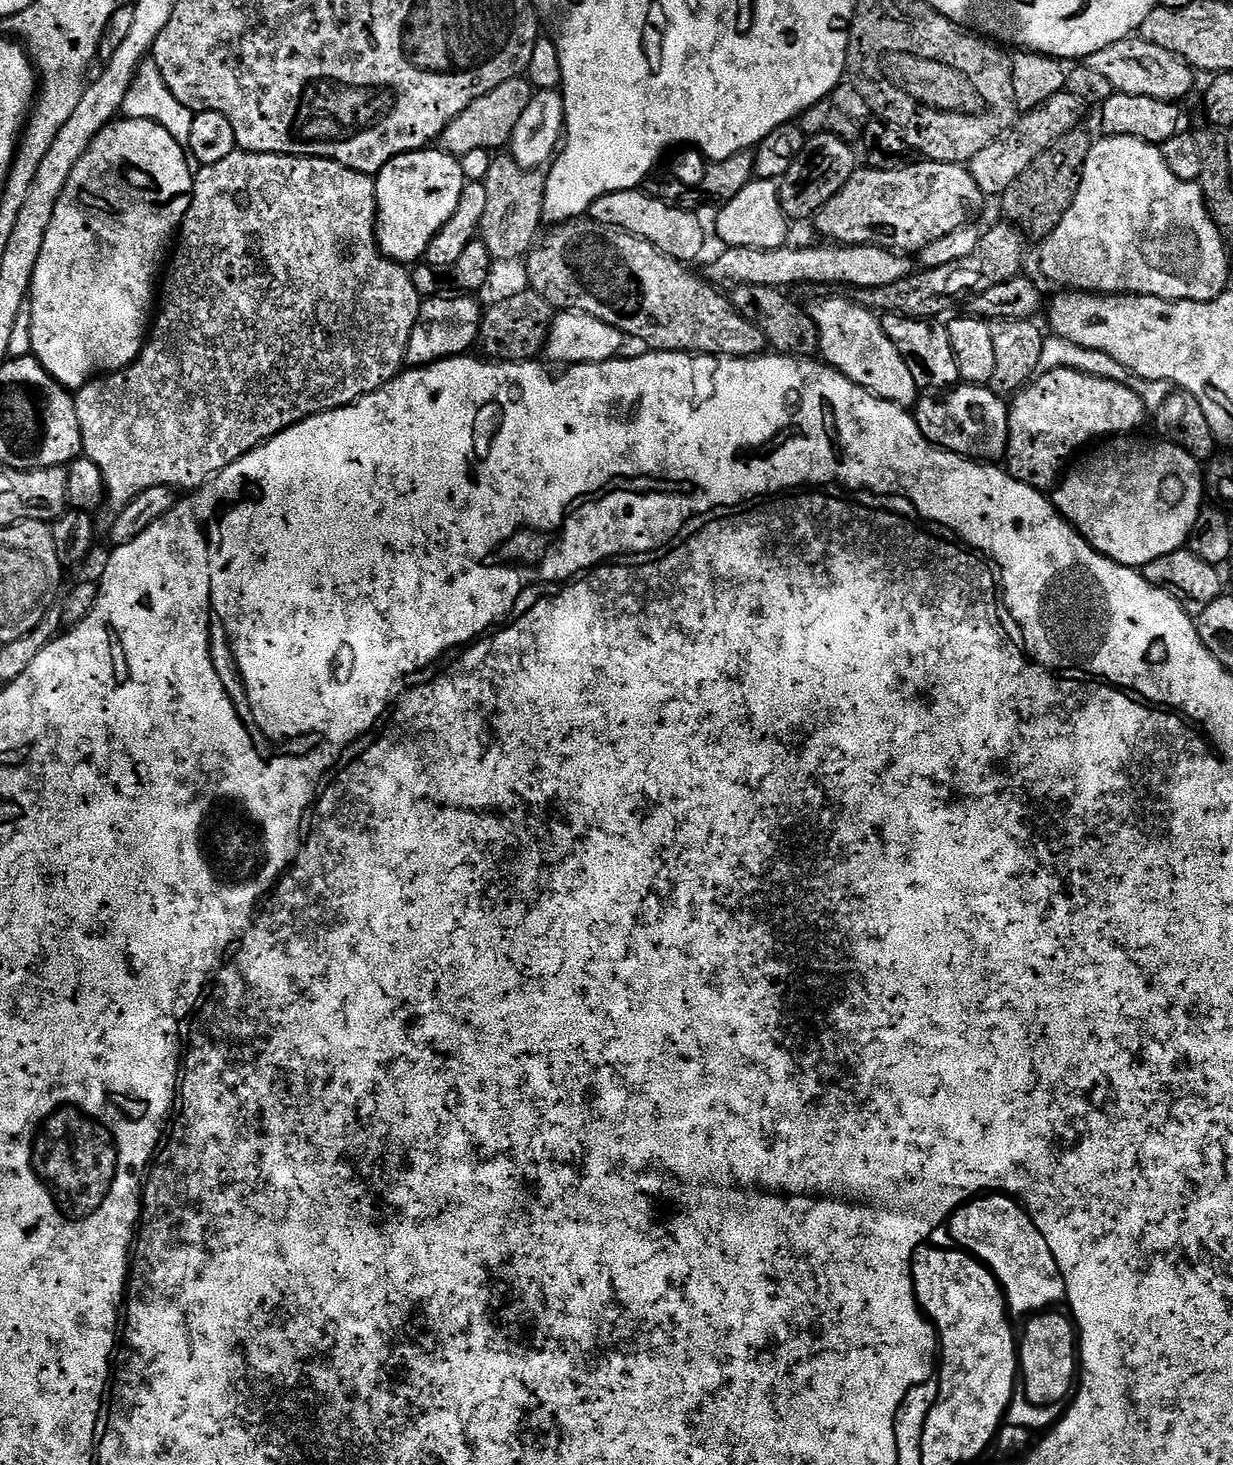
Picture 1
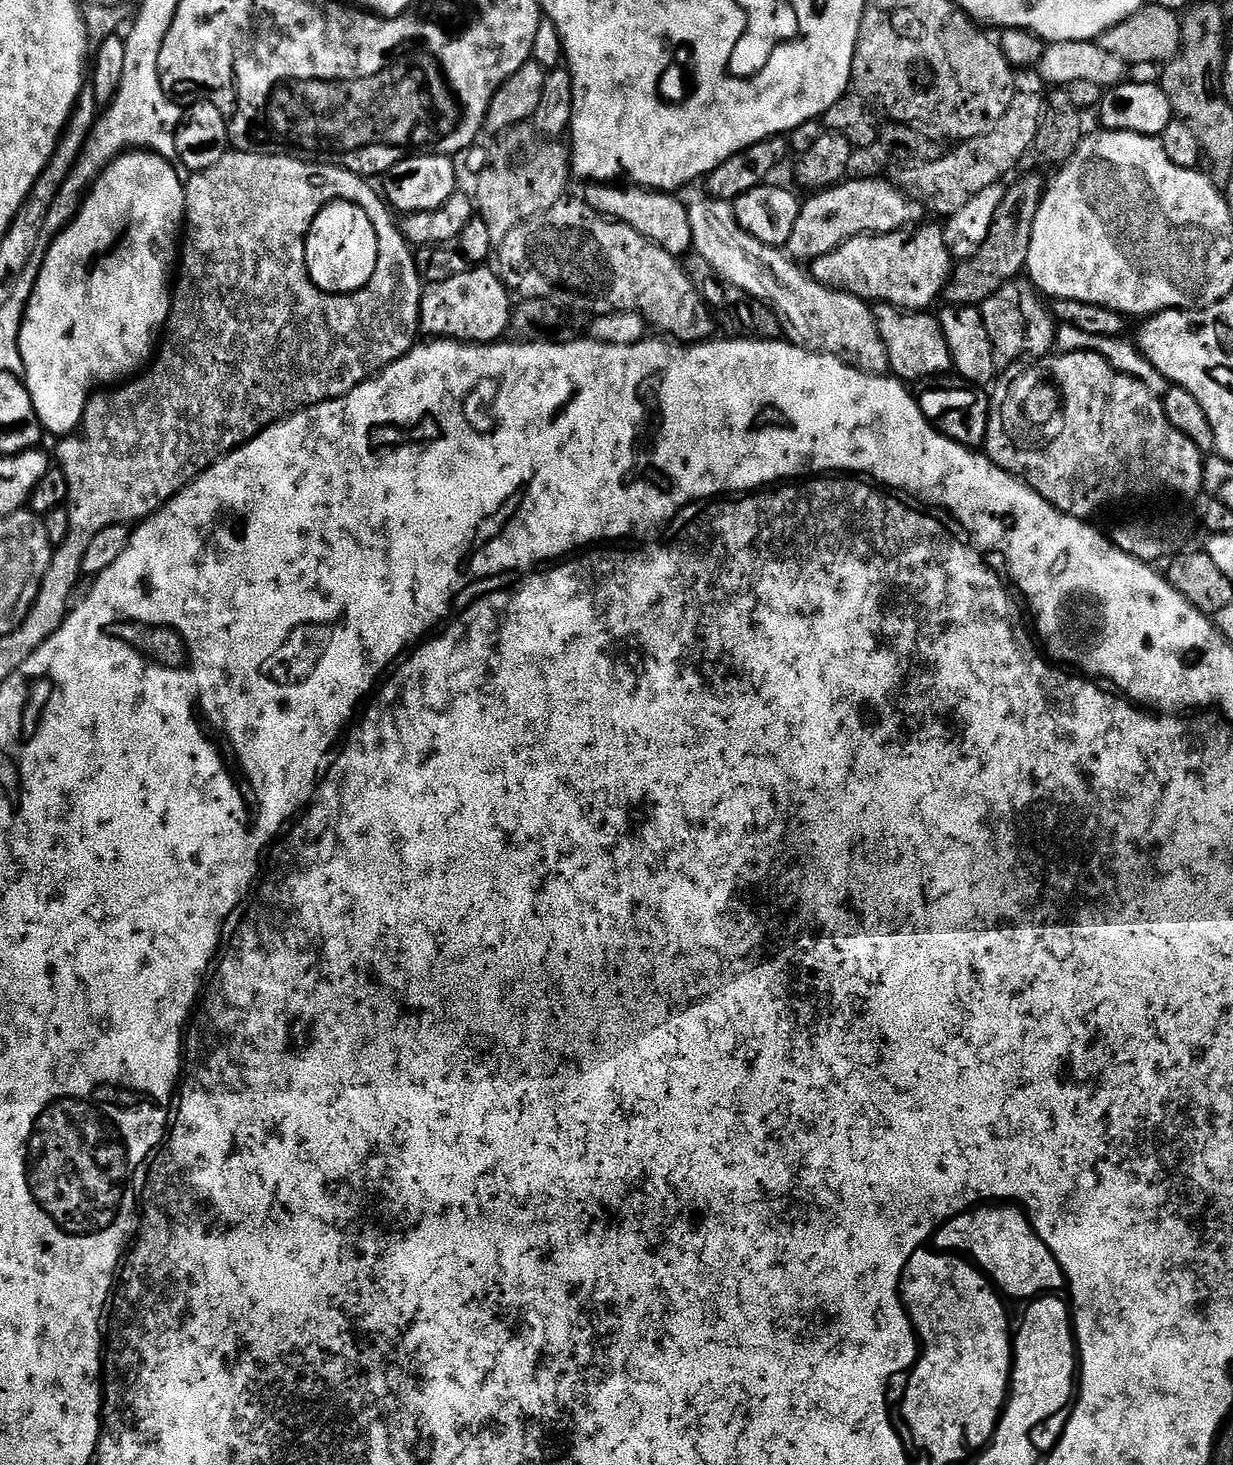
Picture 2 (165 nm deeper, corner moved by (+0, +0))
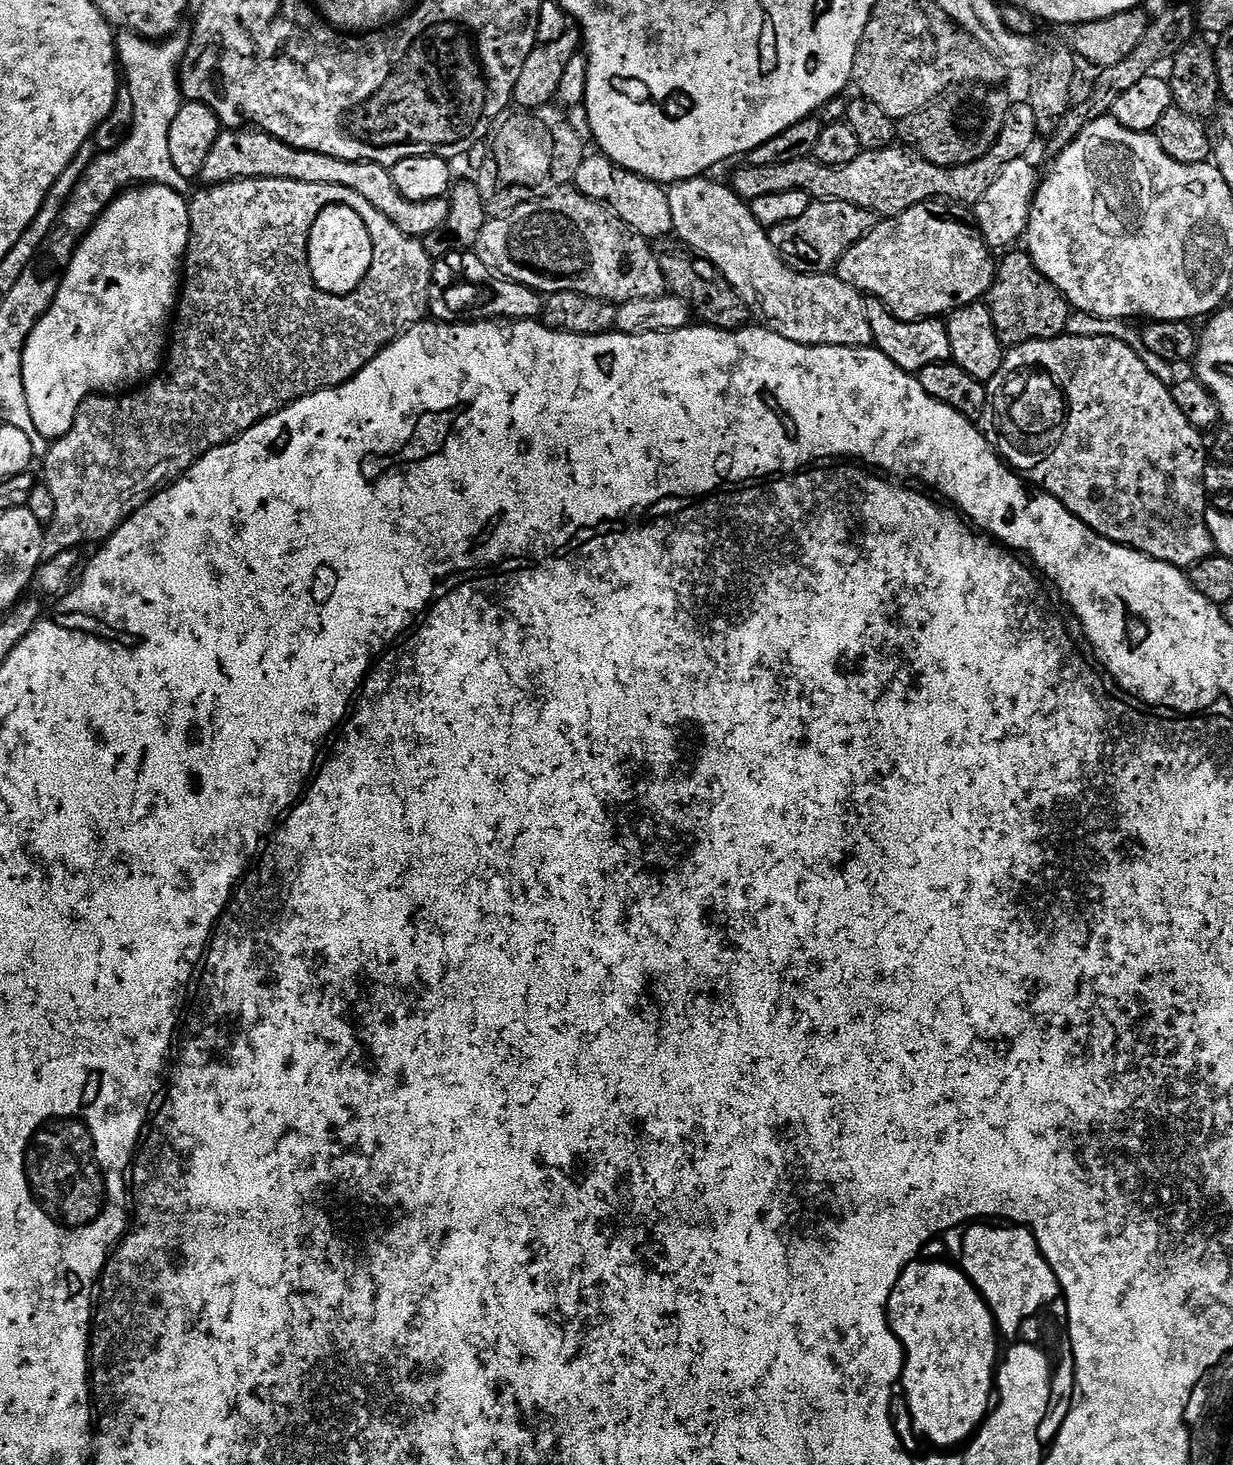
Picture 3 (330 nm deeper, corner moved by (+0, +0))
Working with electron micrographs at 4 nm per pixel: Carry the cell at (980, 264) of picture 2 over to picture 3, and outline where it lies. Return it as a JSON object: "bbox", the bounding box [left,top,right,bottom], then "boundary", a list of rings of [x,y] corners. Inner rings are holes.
{"bbox":[1046,4,1197,157],"boundary":[[[1180,4],[1164,11],[1157,17],[1154,16],[1149,23],[1145,37],[1138,42],[1133,53],[1128,54],[1117,65],[1101,69],[1093,79],[1090,98],[1069,108],[1066,115],[1055,125],[1046,146],[1048,157],[1060,156],[1066,146],[1070,146],[1070,143],[1074,142],[1074,139],[1078,138],[1078,135],[1082,134],[1082,131],[1086,130],[1091,122],[1096,122],[1098,118],[1109,115],[1119,95],[1126,94],[1135,83],[1151,75],[1157,69],[1155,67],[1158,64],[1163,61],[1165,63],[1175,57],[1178,50],[1195,37],[1193,34],[1196,34],[1197,28],[1195,9],[1190,4],[1189,6]]]}

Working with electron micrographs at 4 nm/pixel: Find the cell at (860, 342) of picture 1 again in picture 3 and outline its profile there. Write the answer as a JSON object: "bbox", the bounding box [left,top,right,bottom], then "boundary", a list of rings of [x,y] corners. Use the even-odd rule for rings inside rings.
{"bbox":[667,178,872,348],"boundary":[[[712,178],[680,180],[667,189],[670,212],[674,217],[672,231],[679,243],[687,246],[697,256],[704,256],[742,294],[753,313],[761,316],[763,323],[772,331],[790,338],[790,342],[814,346],[842,346],[843,348],[867,348],[872,344],[870,318],[866,318],[864,296],[854,286],[846,286],[835,274],[811,276],[795,272],[776,253],[769,229],[754,218],[751,207],[741,200],[727,183],[715,184]]]}

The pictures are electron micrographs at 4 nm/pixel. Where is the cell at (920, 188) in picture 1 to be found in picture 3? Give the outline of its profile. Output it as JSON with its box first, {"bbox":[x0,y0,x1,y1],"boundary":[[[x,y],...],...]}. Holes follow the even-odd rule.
{"bbox":[770,200,878,276],"boundary":[[[817,200],[794,222],[774,226],[770,230],[772,245],[795,272],[805,272],[811,276],[826,276],[857,242],[876,227],[878,217],[869,208],[859,208],[850,202],[837,200]]]}

